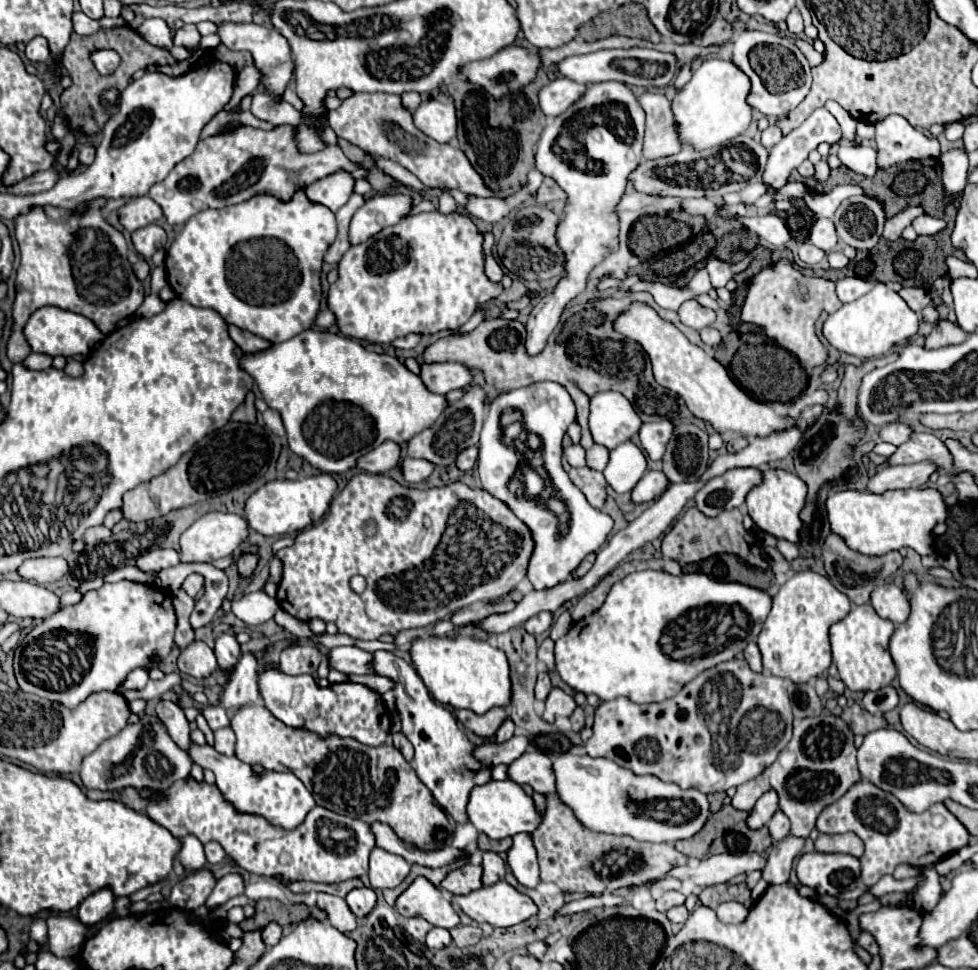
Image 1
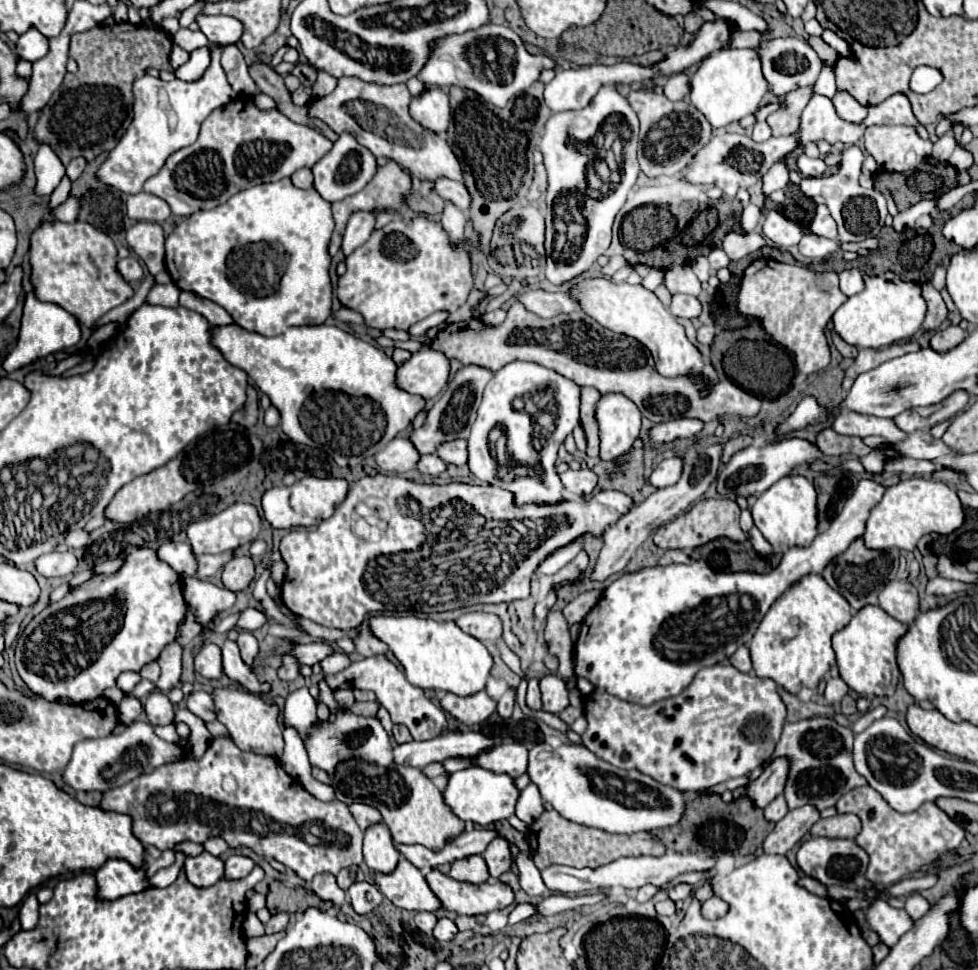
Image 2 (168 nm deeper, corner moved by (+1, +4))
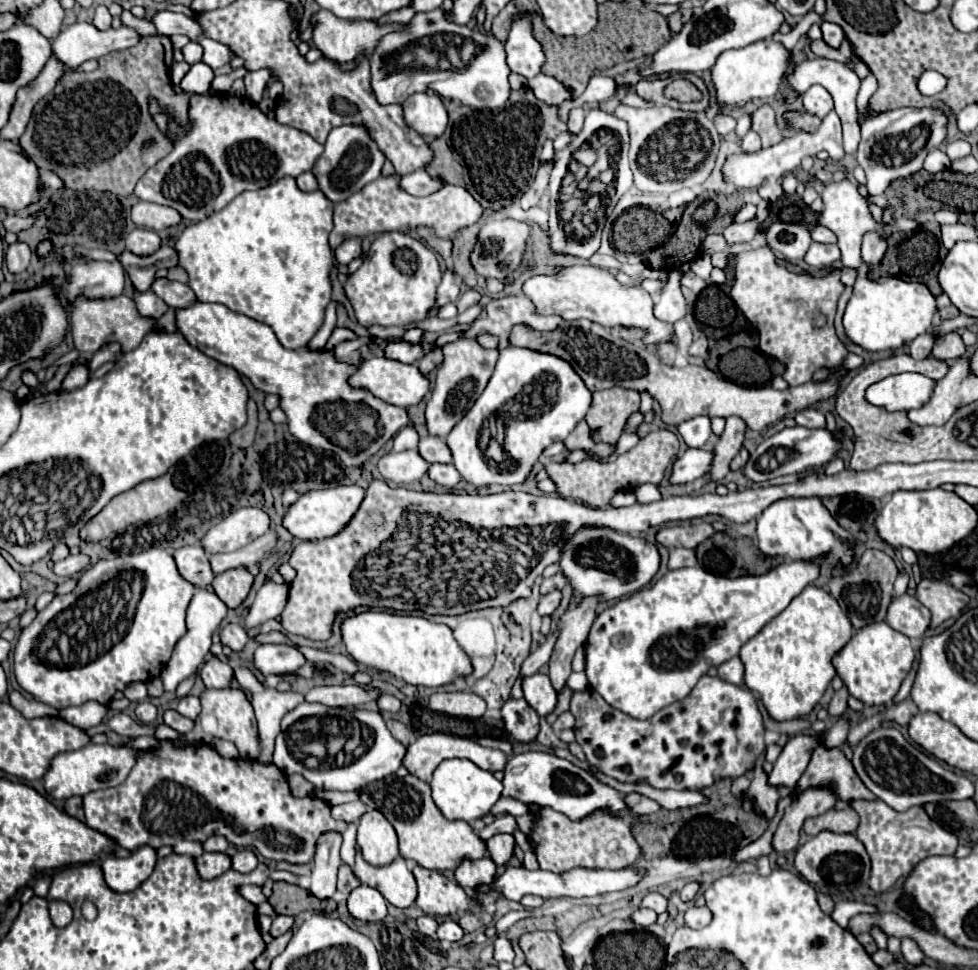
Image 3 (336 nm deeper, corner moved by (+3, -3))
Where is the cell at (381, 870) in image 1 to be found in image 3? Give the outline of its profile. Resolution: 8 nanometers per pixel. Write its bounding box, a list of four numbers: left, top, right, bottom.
[357,810,399,866]

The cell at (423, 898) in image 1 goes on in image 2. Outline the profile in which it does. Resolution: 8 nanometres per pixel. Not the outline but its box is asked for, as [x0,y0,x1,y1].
[373,857,441,911]

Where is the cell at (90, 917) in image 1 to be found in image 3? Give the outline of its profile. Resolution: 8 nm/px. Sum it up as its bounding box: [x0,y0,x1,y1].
[101,846,157,892]

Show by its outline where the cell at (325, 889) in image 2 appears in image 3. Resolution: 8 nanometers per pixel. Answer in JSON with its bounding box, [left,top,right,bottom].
[311,832,341,900]

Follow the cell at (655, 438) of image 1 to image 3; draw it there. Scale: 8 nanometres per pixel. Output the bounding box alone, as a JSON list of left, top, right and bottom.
[677,416,711,448]

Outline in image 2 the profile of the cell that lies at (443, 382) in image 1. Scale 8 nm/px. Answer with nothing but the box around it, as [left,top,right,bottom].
[395,349,449,399]

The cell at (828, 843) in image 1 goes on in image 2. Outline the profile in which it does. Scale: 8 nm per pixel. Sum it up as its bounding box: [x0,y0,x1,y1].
[811,813,861,839]

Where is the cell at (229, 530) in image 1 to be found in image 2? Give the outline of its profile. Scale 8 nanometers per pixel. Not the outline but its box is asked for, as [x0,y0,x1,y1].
[187,503,261,555]

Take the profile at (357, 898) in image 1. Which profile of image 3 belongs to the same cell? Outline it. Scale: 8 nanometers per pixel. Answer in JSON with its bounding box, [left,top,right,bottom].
[347,884,387,922]

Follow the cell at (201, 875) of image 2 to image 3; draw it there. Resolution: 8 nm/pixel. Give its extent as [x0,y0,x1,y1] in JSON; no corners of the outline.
[195,852,231,880]

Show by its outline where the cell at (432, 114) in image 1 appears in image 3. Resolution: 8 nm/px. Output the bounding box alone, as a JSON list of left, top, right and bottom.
[403,94,447,138]

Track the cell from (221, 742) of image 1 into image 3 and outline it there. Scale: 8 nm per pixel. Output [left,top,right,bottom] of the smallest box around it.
[83,740,347,864]

